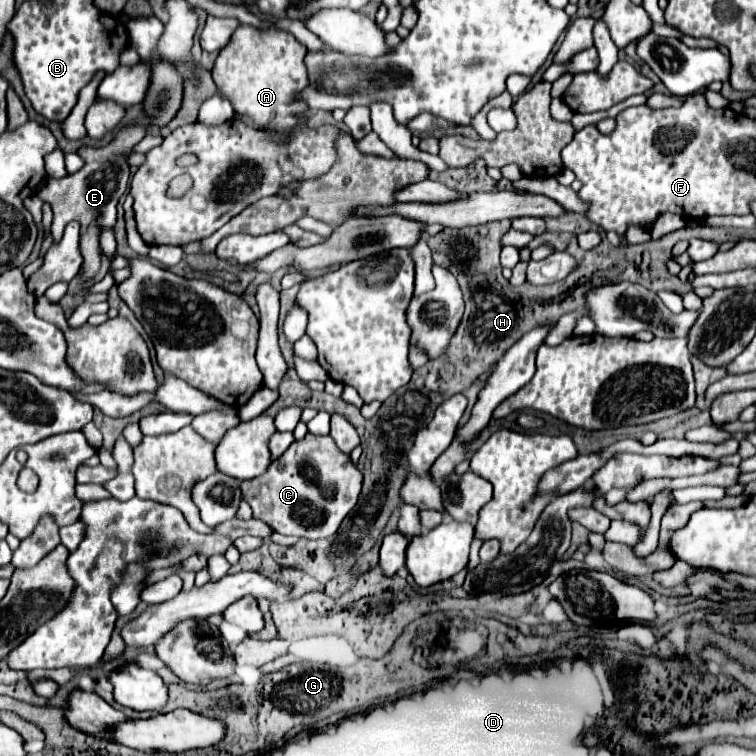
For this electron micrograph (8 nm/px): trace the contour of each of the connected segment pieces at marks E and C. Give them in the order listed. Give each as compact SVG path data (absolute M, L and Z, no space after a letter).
M122 125L116 131L116 137L110 145L102 149L92 149L92 147L82 147L78 149L78 155L86 159L86 165L76 171L74 175L68 175L64 179L52 179L46 177L40 183L38 197L44 201L50 201L52 211L54 211L54 223L52 223L52 239L58 243L62 239L62 231L70 221L80 223L82 239L80 239L80 251L82 251L82 281L92 281L96 273L100 271L100 259L102 259L102 249L100 249L100 233L104 229L112 229L116 223L116 205L120 195L128 187L128 177L130 177L130 167L126 163L126 157L130 149L144 137L146 129L144 127L126 127Z
M308 433L302 441L294 441L282 457L274 459L268 471L256 479L242 481L242 497L250 503L254 517L266 521L274 531L284 535L298 535L306 539L330 537L338 531L342 519L354 509L362 489L362 473L350 461L350 457L338 451L332 437L318 437Z

